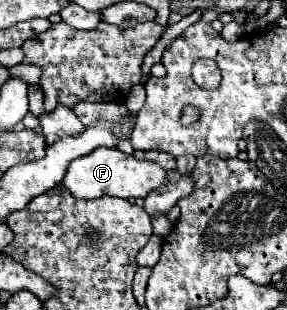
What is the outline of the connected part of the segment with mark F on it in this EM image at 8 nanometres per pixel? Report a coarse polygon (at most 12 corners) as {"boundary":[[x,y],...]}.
{"boundary":[[101,147],[73,159],[75,199],[143,199],[165,183],[157,163]]}

